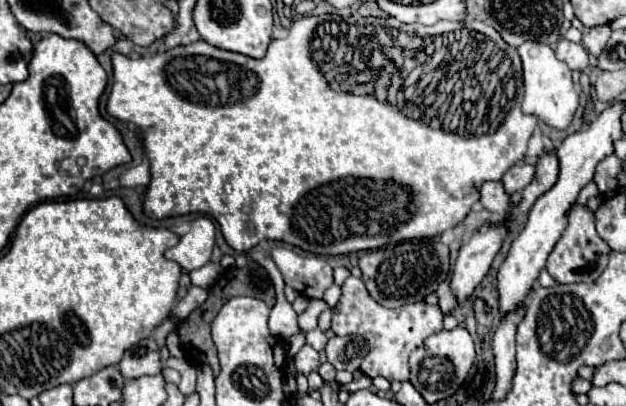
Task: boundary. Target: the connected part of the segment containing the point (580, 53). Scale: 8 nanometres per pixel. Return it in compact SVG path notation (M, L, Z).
M561 39L561 41L557 43L555 55L557 55L559 61L567 63L573 71L583 71L583 69L587 67L587 63L589 63L587 51L585 51L581 45L571 43L571 41L567 41L567 39Z

